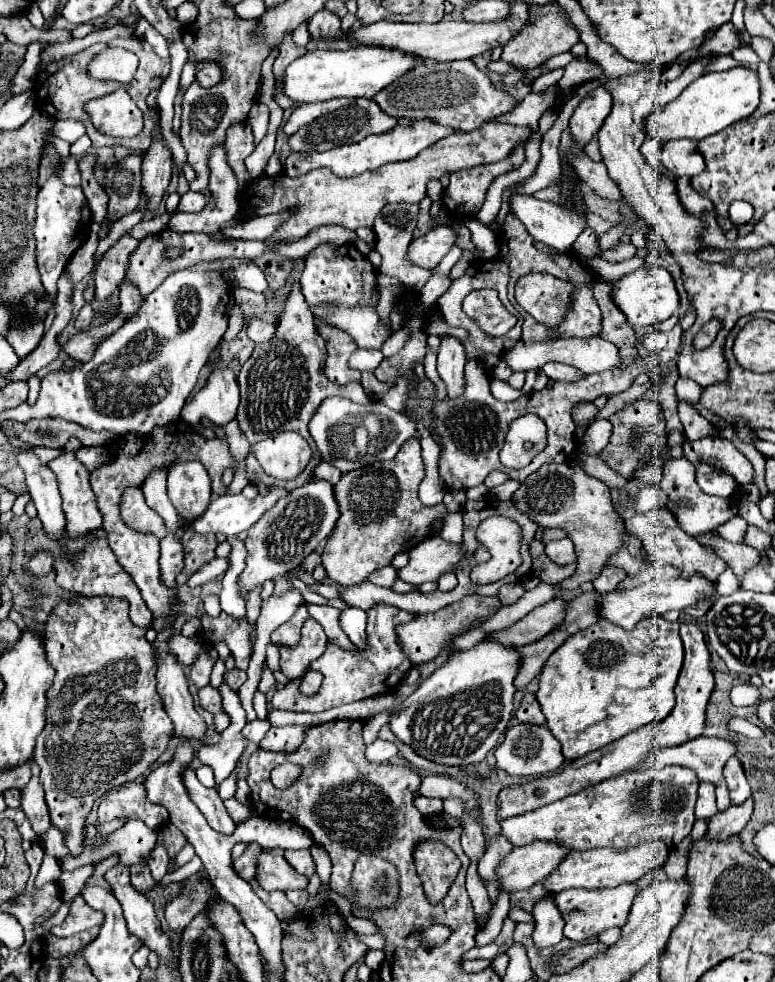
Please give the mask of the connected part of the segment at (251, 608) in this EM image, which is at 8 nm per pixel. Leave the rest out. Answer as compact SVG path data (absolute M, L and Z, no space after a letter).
M256 586L254 590L248 592L248 598L246 598L246 619L254 628L256 628L256 618L260 614L260 604L262 604L260 594L262 594L262 586Z

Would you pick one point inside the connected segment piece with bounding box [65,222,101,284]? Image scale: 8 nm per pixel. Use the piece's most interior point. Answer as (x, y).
(81, 264)

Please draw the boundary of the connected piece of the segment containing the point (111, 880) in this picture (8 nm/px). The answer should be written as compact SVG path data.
M128 866L110 868L104 874L104 880L112 888L112 894L116 896L116 900L120 902L130 932L138 934L138 938L144 940L144 944L150 950L154 950L160 958L164 958L168 966L174 966L170 938L168 938L168 934L162 932L160 920L156 918L152 902L144 894L134 890L134 886L130 884Z

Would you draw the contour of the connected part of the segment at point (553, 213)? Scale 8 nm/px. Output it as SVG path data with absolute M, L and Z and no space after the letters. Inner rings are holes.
M510 196L508 200L510 204L510 212L514 212L518 216L518 220L526 226L526 230L530 232L530 236L536 242L548 244L554 250L570 250L574 240L586 230L586 216L578 210L570 210L570 208L560 208L558 204L552 202L542 202L536 200L534 196Z

